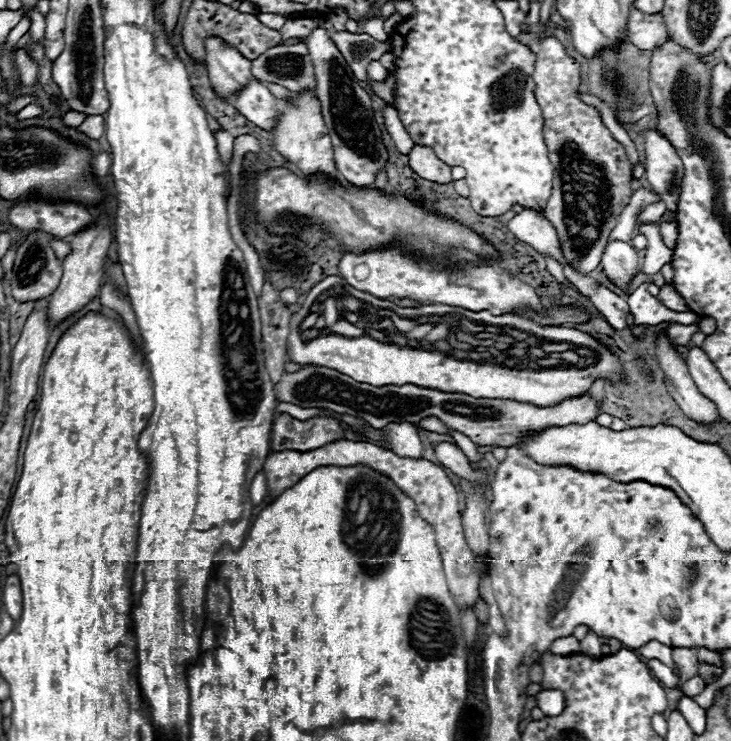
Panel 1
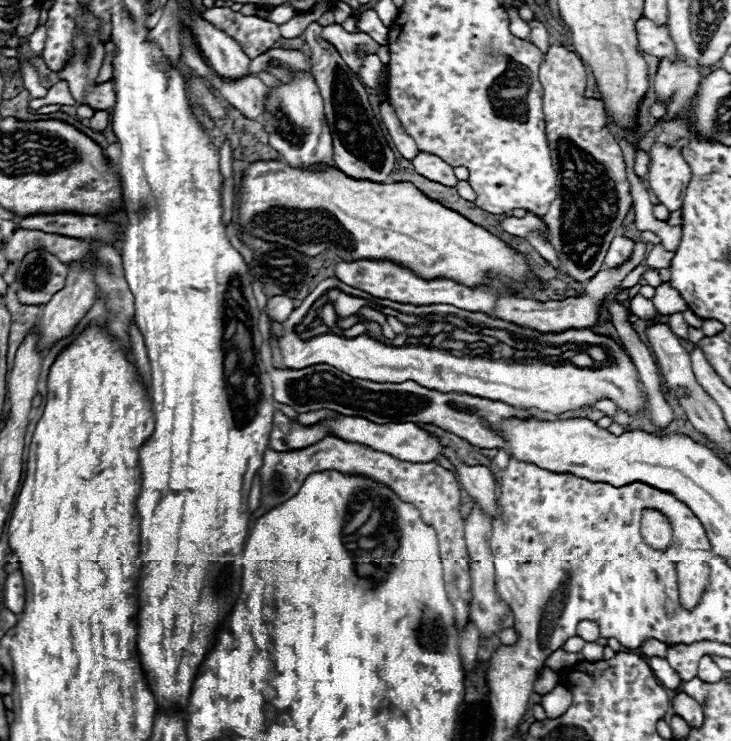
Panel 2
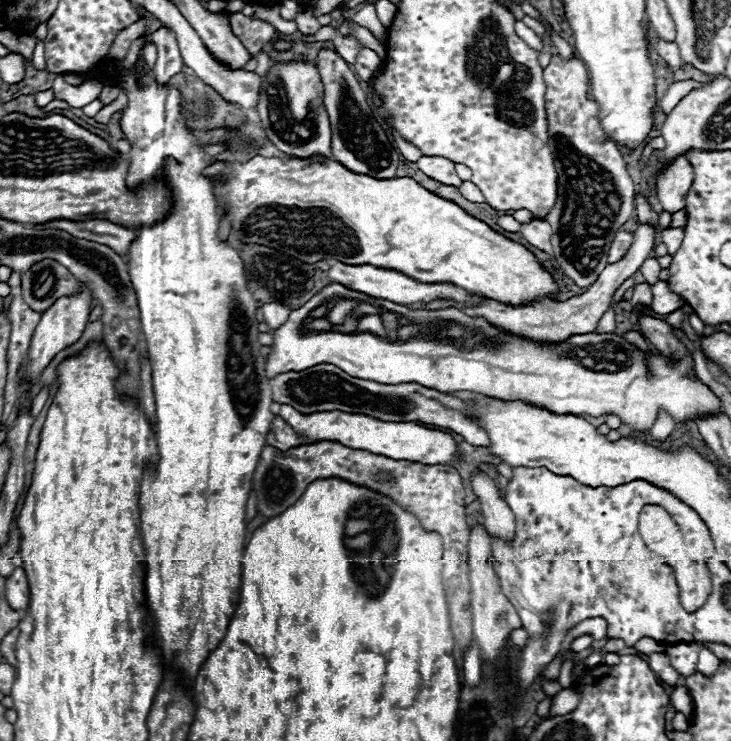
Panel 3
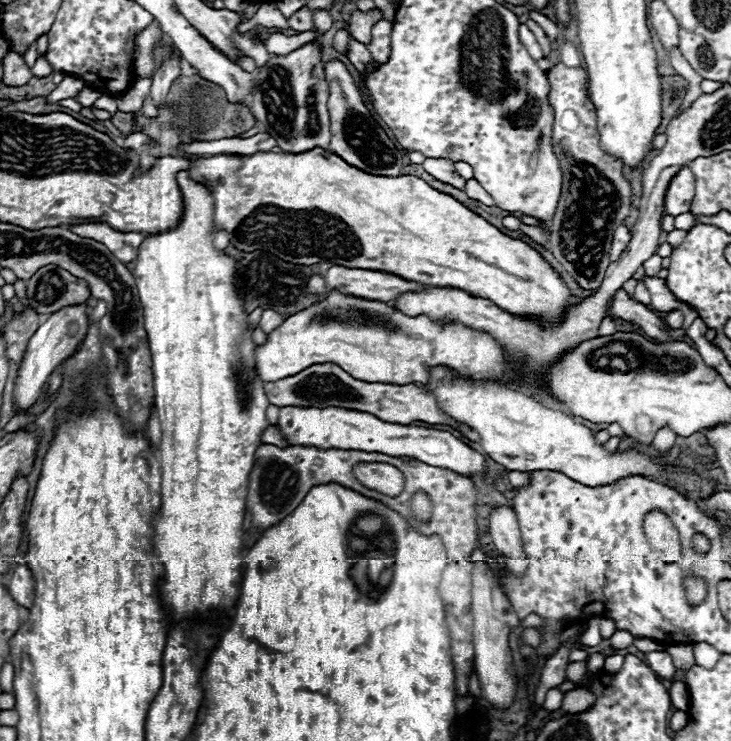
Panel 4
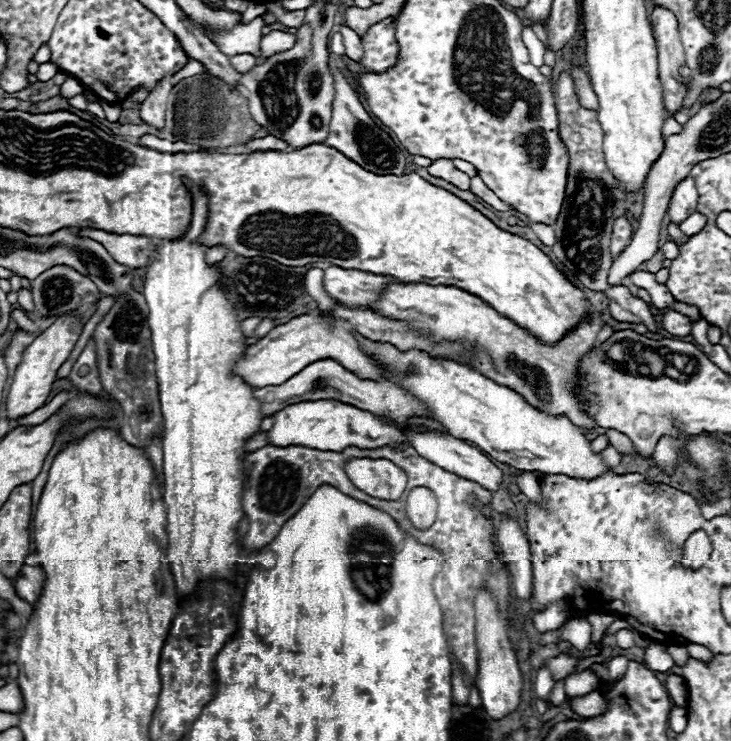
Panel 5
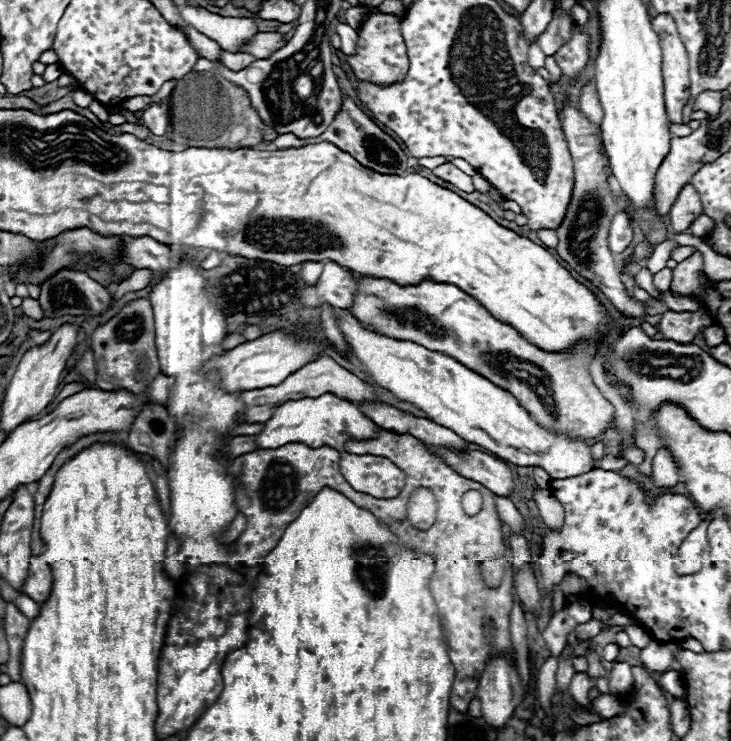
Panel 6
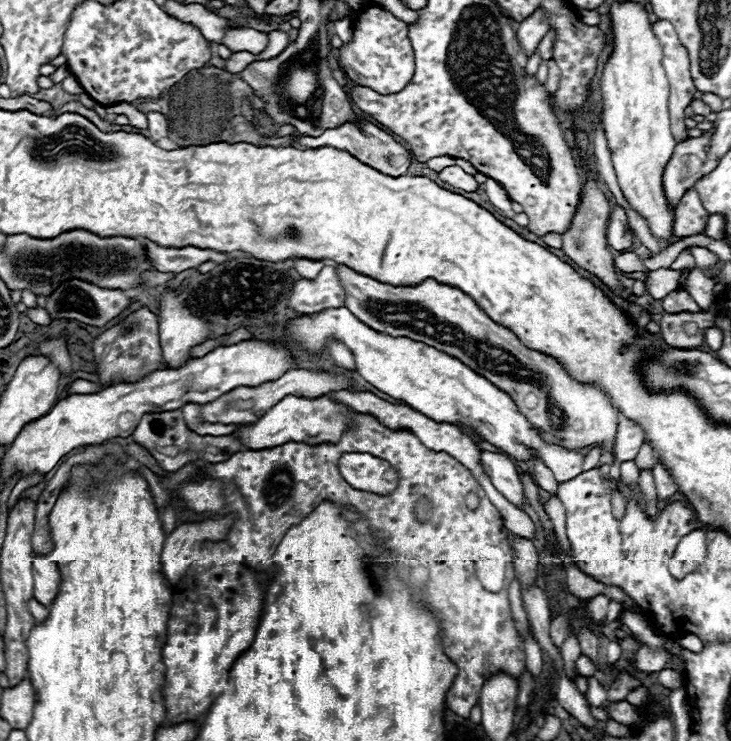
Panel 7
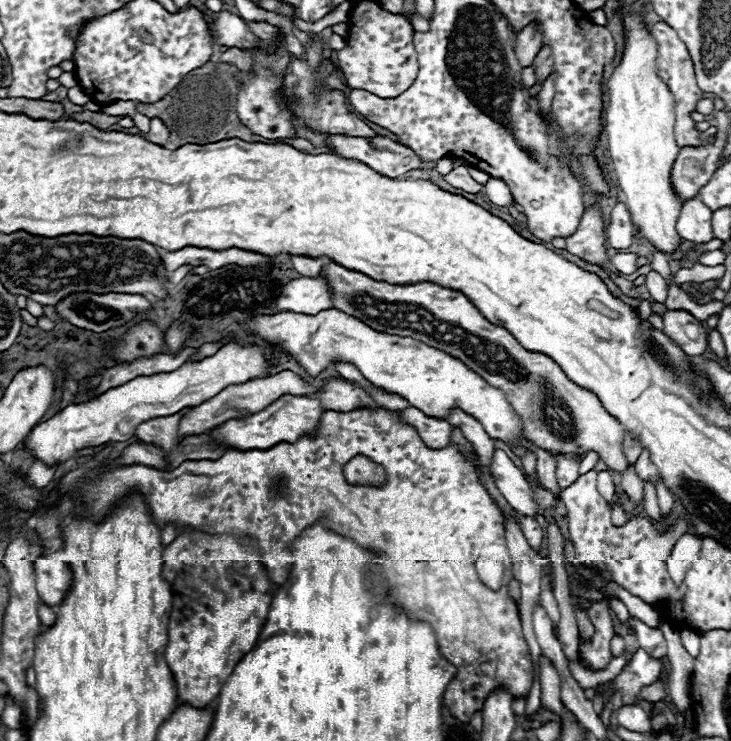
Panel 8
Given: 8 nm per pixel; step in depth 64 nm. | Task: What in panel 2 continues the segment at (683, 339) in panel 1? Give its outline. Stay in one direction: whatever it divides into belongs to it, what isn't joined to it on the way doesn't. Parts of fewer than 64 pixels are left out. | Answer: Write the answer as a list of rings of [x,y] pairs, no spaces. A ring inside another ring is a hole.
[[[674,312],[674,314],[670,314],[666,324],[672,328],[672,332],[676,332],[678,338],[688,338],[688,324],[686,324],[682,312]]]

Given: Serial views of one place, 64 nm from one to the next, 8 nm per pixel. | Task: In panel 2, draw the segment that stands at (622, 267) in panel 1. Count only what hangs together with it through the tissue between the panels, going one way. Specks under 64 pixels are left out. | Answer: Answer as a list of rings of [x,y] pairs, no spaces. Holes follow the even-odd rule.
[[[616,236],[608,248],[604,266],[608,266],[608,268],[620,266],[624,260],[628,260],[628,256],[632,254],[632,248],[634,248],[634,240],[630,240],[628,236]]]

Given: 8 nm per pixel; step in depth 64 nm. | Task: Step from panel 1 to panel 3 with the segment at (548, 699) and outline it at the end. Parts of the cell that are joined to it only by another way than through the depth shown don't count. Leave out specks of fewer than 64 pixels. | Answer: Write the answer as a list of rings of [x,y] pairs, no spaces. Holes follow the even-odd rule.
[[[566,688],[566,690],[562,690],[562,692],[556,694],[554,704],[552,704],[552,710],[550,710],[550,716],[568,714],[568,712],[572,712],[578,704],[580,704],[580,694],[578,694],[578,690],[576,690],[576,688]]]

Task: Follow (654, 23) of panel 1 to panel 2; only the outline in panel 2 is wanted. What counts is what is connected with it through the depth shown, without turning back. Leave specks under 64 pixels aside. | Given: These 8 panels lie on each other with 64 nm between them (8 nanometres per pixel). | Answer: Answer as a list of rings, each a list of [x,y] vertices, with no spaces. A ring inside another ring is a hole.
[[[642,16],[636,22],[636,30],[638,30],[638,42],[640,42],[642,52],[662,56],[662,58],[668,58],[672,62],[678,58],[676,46],[664,28],[658,28],[652,20]]]

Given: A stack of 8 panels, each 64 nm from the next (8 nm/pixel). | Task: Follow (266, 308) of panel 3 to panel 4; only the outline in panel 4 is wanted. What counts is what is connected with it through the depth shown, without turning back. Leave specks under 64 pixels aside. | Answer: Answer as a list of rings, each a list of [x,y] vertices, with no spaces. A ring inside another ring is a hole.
[[[264,310],[262,312],[262,320],[260,320],[260,330],[264,334],[270,334],[274,328],[278,328],[284,322],[284,318],[280,314],[276,314],[274,310]]]

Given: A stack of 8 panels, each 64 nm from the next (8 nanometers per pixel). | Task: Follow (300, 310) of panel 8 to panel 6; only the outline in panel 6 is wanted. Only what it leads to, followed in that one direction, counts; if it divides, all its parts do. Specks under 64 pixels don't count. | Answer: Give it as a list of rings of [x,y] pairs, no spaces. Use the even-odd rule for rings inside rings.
[[[328,262],[318,282],[300,290],[298,302],[304,308],[320,308],[322,304],[330,304],[334,308],[350,308],[354,292],[356,282],[352,280],[352,276],[336,262]]]

